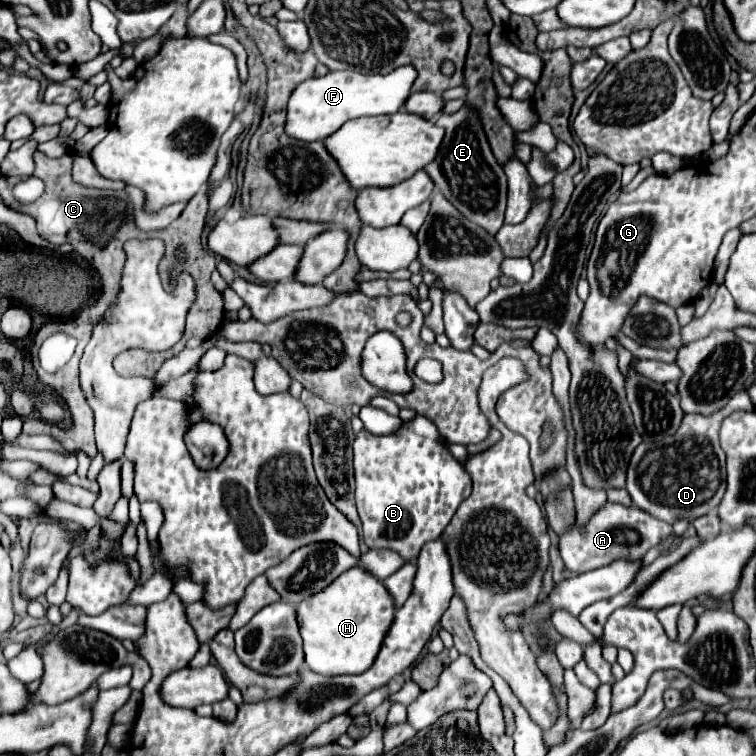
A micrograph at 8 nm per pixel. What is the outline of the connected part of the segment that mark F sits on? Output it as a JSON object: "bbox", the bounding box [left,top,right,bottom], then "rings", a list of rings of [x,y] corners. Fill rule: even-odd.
{"bbox":[286,66,416,142],"rings":[[[402,66],[396,68],[394,72],[380,76],[380,74],[360,74],[360,72],[328,72],[322,78],[310,78],[304,80],[302,84],[298,84],[298,88],[292,92],[290,100],[288,100],[288,108],[286,108],[286,134],[290,138],[296,140],[306,140],[306,142],[314,142],[314,140],[324,140],[326,136],[330,136],[332,132],[336,132],[346,120],[352,118],[360,118],[360,116],[378,116],[378,114],[394,114],[398,112],[406,98],[410,96],[410,88],[412,82],[416,78],[416,70],[412,66]]]}

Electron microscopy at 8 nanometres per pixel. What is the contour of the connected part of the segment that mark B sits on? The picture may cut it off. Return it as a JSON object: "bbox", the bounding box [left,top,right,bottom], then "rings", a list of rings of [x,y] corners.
{"bbox":[356,416,470,562],"rings":[[[424,416],[404,422],[396,434],[376,436],[368,430],[356,434],[356,506],[368,548],[388,548],[398,552],[406,562],[416,560],[422,546],[440,538],[460,502],[470,496],[470,476],[460,462],[438,444],[438,436],[434,422]]]}

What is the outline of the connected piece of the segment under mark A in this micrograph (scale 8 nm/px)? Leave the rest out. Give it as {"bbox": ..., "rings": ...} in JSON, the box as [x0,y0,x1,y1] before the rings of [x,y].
{"bbox":[558,502,672,572],"rings":[[[606,502],[602,508],[598,508],[586,524],[574,522],[572,528],[560,534],[558,550],[568,570],[572,572],[588,572],[600,566],[606,566],[614,562],[616,558],[630,558],[630,544],[632,544],[632,560],[638,560],[644,556],[652,546],[656,546],[662,538],[672,534],[672,526],[656,520],[654,516],[642,512],[636,506],[622,506],[616,502]]]}

